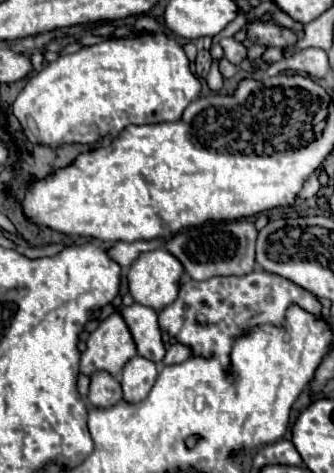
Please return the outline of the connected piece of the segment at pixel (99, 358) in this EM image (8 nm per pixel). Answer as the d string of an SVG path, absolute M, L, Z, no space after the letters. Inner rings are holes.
M112 313L104 319L98 329L90 333L86 345L80 359L80 371L84 375L106 371L112 377L118 377L126 361L136 355L136 345L120 313Z

